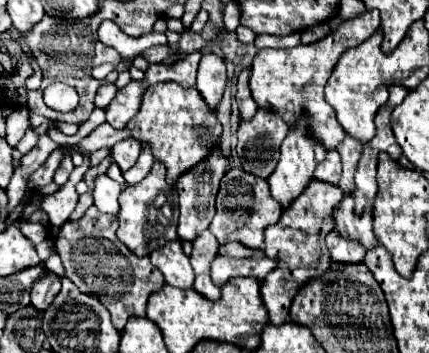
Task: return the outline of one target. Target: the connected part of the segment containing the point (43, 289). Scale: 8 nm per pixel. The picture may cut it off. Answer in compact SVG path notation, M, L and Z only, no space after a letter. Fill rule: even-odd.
M45 272L45 276L41 276L41 280L33 282L33 288L31 288L31 304L37 308L37 310L45 310L51 302L53 302L53 296L61 290L61 278L53 272Z

